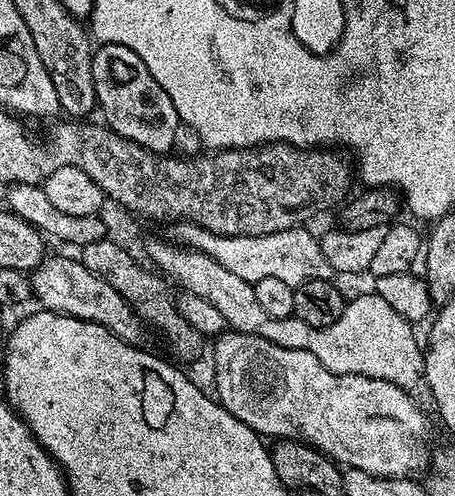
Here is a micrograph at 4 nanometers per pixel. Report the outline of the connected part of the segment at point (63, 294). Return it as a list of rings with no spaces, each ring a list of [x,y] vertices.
[[[61,254],[55,255],[54,258],[53,255],[46,256],[31,271],[31,281],[32,297],[38,298],[41,301],[38,303],[44,309],[53,310],[56,314],[66,314],[91,324],[99,324],[115,336],[119,336],[124,342],[137,344],[142,341],[140,338],[143,323],[131,308],[131,304],[127,304],[127,300],[123,300],[123,296],[119,296],[119,292],[115,292],[115,288],[111,288],[107,280],[95,276],[95,272],[88,270],[76,257],[64,258]]]

